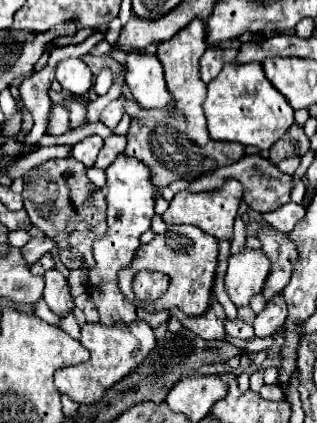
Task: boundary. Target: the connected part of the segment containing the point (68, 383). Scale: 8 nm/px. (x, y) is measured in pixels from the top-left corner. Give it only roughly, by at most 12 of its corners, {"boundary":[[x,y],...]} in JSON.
{"boundary":[[144,321],[86,323],[90,361],[56,371],[62,395],[98,403],[156,347]]}

